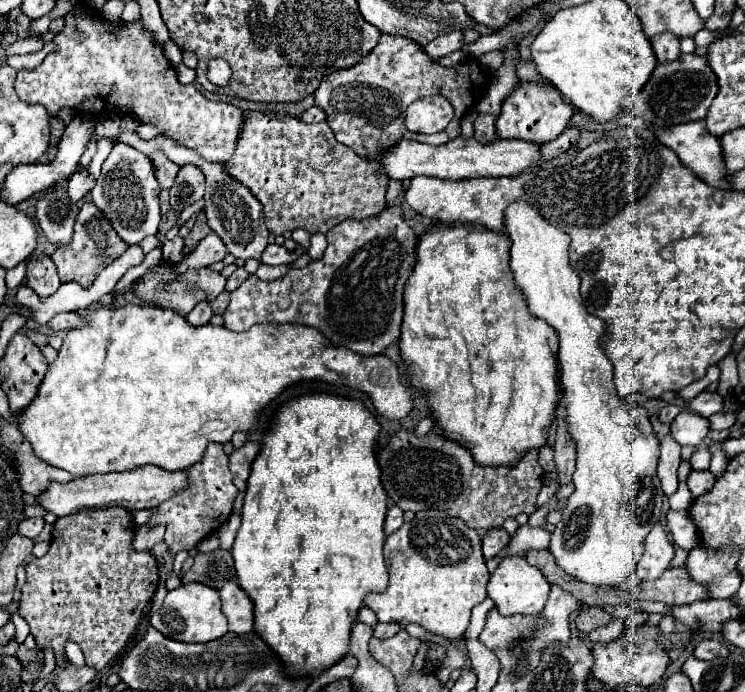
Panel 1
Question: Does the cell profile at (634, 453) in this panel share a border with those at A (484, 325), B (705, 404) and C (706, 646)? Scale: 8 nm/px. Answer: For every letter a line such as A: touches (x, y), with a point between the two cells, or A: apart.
A: touches (535, 314)
B: apart
C: apart

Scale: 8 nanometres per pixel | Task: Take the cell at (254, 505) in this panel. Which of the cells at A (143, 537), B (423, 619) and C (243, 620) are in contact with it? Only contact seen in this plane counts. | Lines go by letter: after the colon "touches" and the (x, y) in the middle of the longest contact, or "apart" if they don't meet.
A: apart
B: touches (387, 574)
C: touches (250, 600)

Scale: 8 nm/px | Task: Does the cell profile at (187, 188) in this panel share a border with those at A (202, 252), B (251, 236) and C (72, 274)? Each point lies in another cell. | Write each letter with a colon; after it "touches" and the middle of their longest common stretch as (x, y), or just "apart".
A: apart
B: touches (204, 178)
C: apart

